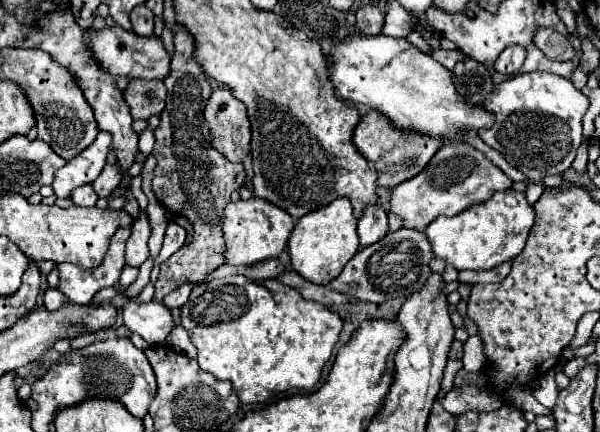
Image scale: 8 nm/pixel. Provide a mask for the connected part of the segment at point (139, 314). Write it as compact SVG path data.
M127 300L121 314L125 326L143 336L151 346L163 344L173 330L173 318L161 302L139 304L135 300Z

